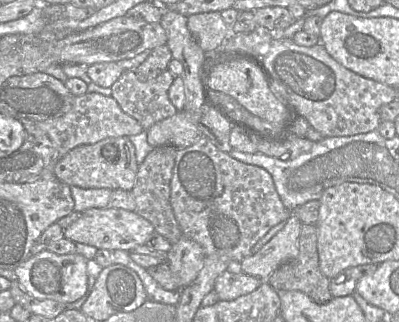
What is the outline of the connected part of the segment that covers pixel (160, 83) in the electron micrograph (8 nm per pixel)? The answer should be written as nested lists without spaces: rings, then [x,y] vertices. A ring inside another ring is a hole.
[[[167,69],[145,82],[137,78],[135,71],[123,71],[110,88],[111,97],[124,113],[138,121],[143,131],[147,131],[155,123],[177,112],[168,98],[173,80]]]

